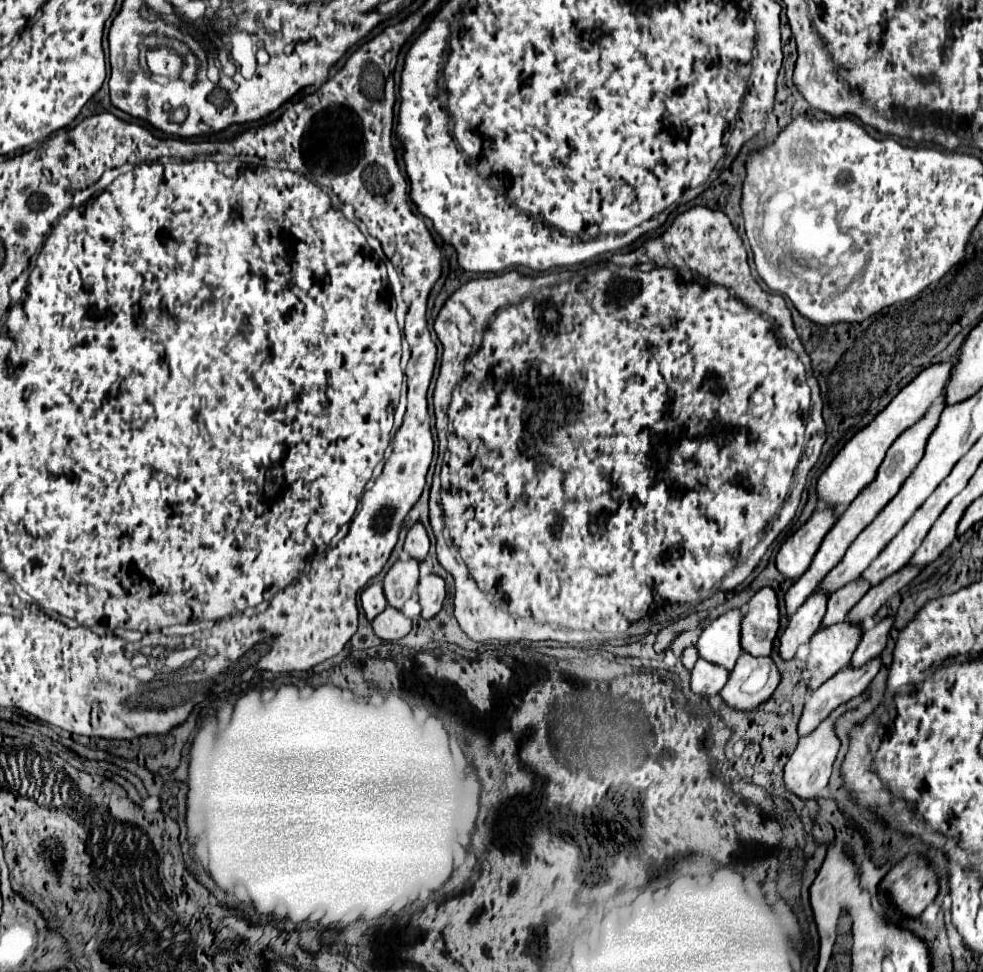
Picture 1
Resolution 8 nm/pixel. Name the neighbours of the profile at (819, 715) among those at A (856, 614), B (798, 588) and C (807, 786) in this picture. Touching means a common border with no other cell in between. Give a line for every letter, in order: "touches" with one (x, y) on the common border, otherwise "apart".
A: apart
B: apart
C: touches (830, 714)

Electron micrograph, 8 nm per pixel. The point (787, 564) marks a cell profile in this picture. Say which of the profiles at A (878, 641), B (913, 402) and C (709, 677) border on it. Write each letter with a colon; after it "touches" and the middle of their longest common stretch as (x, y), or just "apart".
A: apart
B: touches (832, 508)
C: apart

